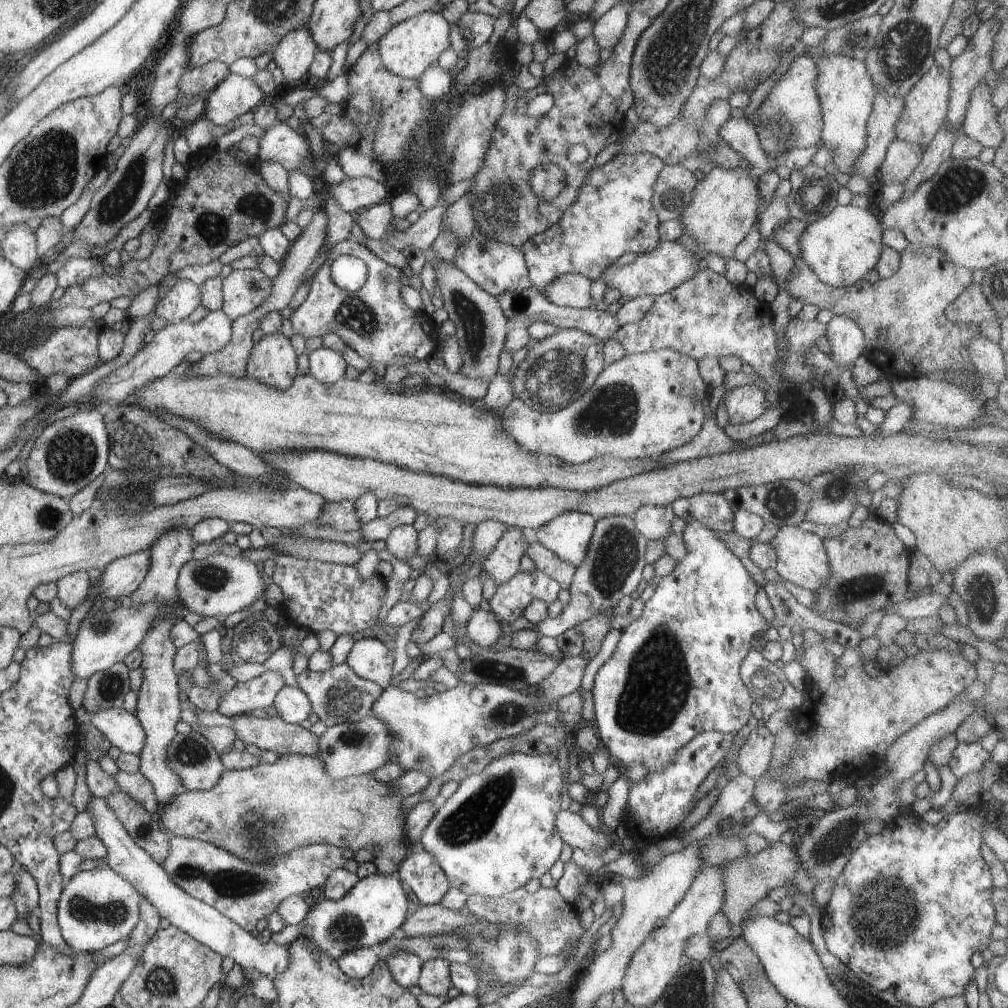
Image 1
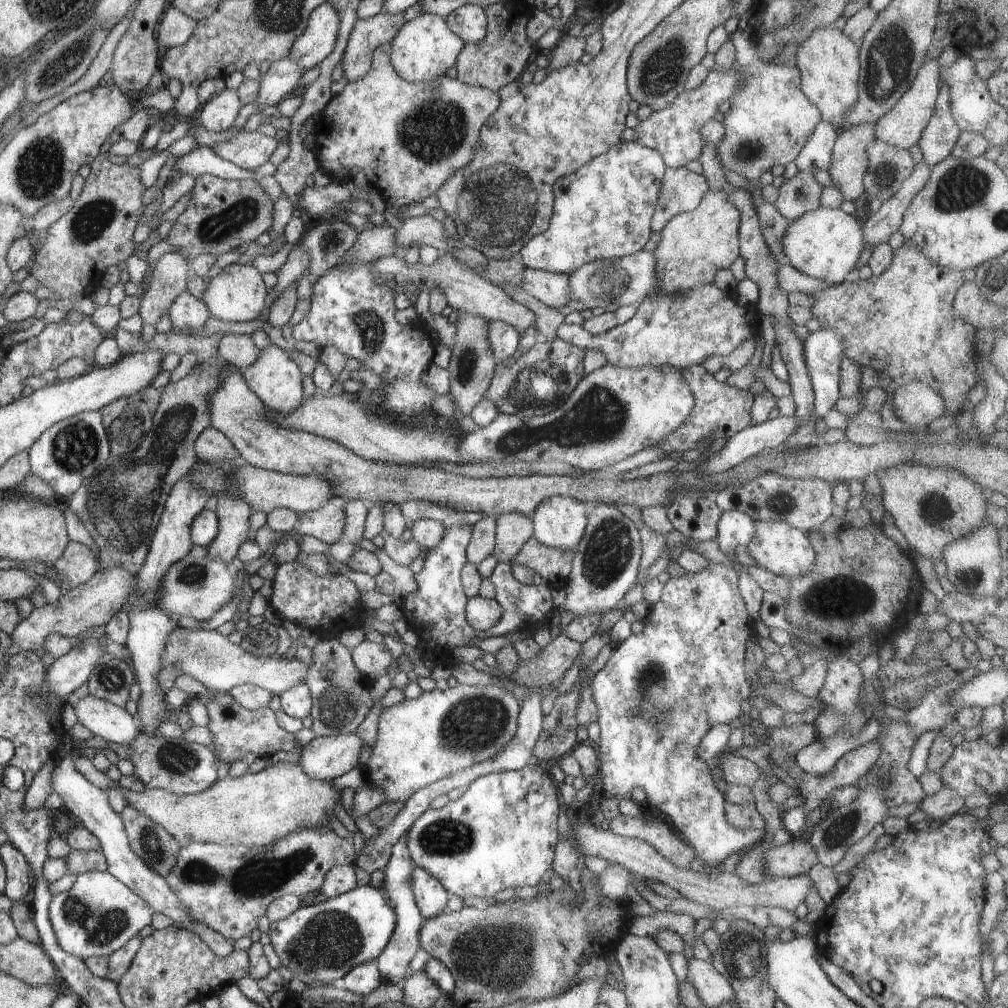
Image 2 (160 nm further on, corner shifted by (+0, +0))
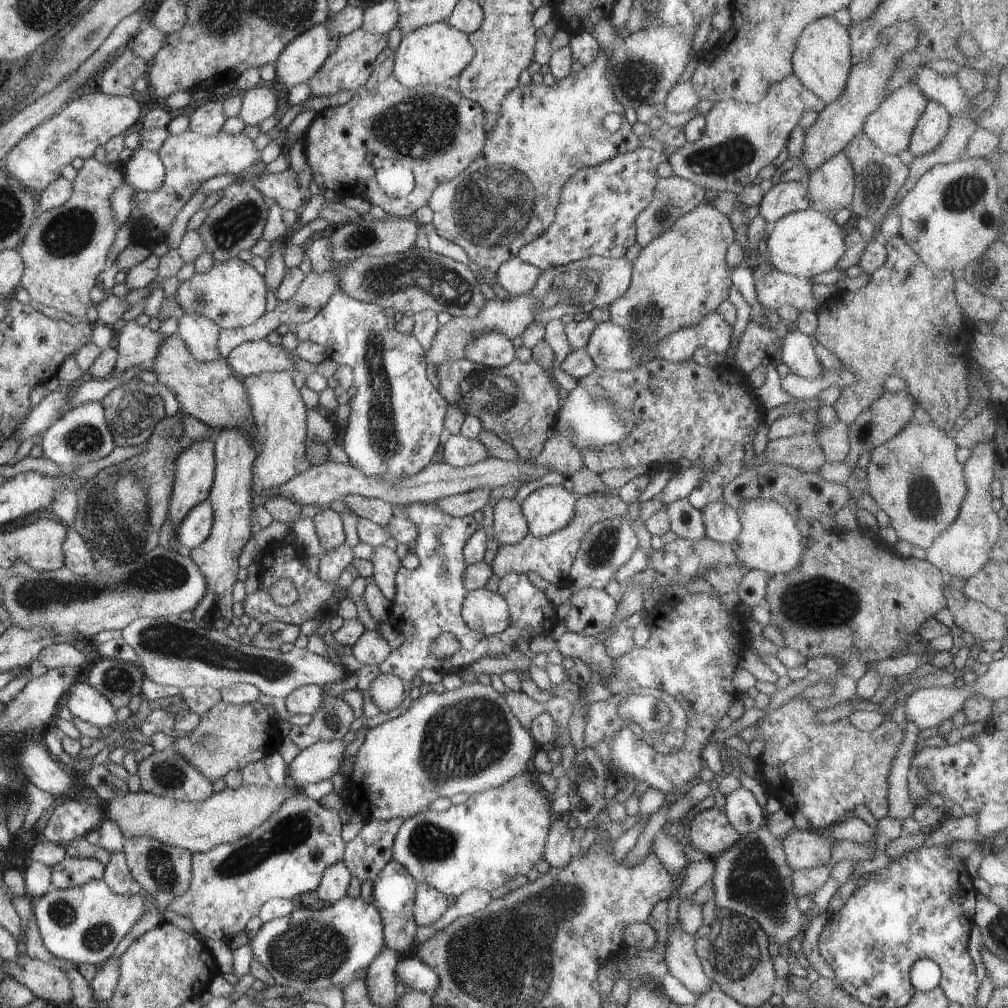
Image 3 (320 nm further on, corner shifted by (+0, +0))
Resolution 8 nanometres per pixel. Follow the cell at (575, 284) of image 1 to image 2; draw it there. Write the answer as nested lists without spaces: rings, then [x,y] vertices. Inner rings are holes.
[[[526,267],[522,276],[522,289],[536,300],[552,309],[558,309],[569,304],[570,276],[532,270]]]

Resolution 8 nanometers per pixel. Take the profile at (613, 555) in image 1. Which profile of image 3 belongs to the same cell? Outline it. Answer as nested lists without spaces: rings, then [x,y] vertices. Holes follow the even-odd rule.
[[[614,517],[600,521],[589,528],[570,569],[572,586],[569,589],[572,593],[582,588],[606,590],[606,586],[614,581],[614,573],[630,560],[635,548],[641,544],[629,523],[630,519]]]

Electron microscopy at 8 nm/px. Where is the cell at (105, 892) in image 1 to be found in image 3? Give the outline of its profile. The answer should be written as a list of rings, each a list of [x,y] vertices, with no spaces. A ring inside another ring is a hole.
[[[101,879],[73,888],[54,889],[34,904],[33,914],[44,947],[50,955],[78,966],[94,964],[100,967],[103,961],[109,961],[118,944],[142,918],[146,901],[139,891],[130,896],[117,894]]]

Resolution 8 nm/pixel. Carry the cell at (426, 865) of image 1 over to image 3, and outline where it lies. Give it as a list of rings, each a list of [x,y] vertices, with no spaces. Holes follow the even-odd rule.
[[[418,882],[413,903],[414,921],[418,927],[434,924],[449,908],[447,897],[428,886],[424,882]]]

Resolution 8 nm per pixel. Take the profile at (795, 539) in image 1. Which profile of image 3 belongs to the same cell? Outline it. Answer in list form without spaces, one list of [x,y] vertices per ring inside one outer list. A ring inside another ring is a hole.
[[[754,497],[740,503],[737,510],[741,531],[731,543],[738,564],[747,569],[758,569],[769,576],[789,573],[799,566],[803,555],[801,532],[796,519],[778,502],[762,497]]]

